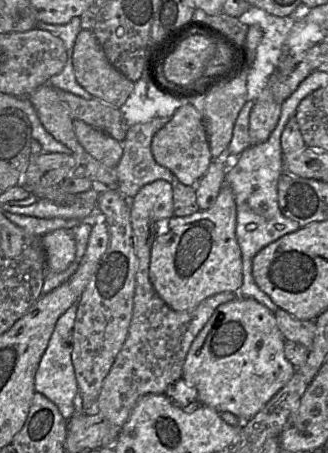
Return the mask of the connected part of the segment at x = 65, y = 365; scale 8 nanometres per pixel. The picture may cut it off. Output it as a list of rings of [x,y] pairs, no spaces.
[[[78,301],[58,319],[48,346],[41,357],[34,379],[35,392],[44,395],[53,402],[66,420],[75,414],[74,399],[78,395],[78,383],[72,364],[73,333]]]

